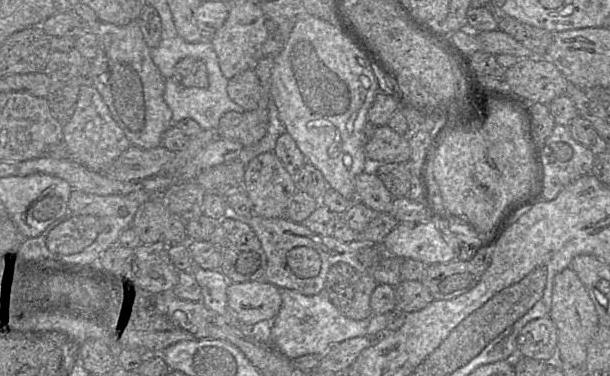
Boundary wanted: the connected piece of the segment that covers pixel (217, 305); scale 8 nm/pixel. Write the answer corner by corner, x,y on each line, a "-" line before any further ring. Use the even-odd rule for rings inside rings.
198,266
190,271
202,290
203,304
213,312
223,316
231,324
241,325
228,306
227,287
229,281
220,270
207,270

